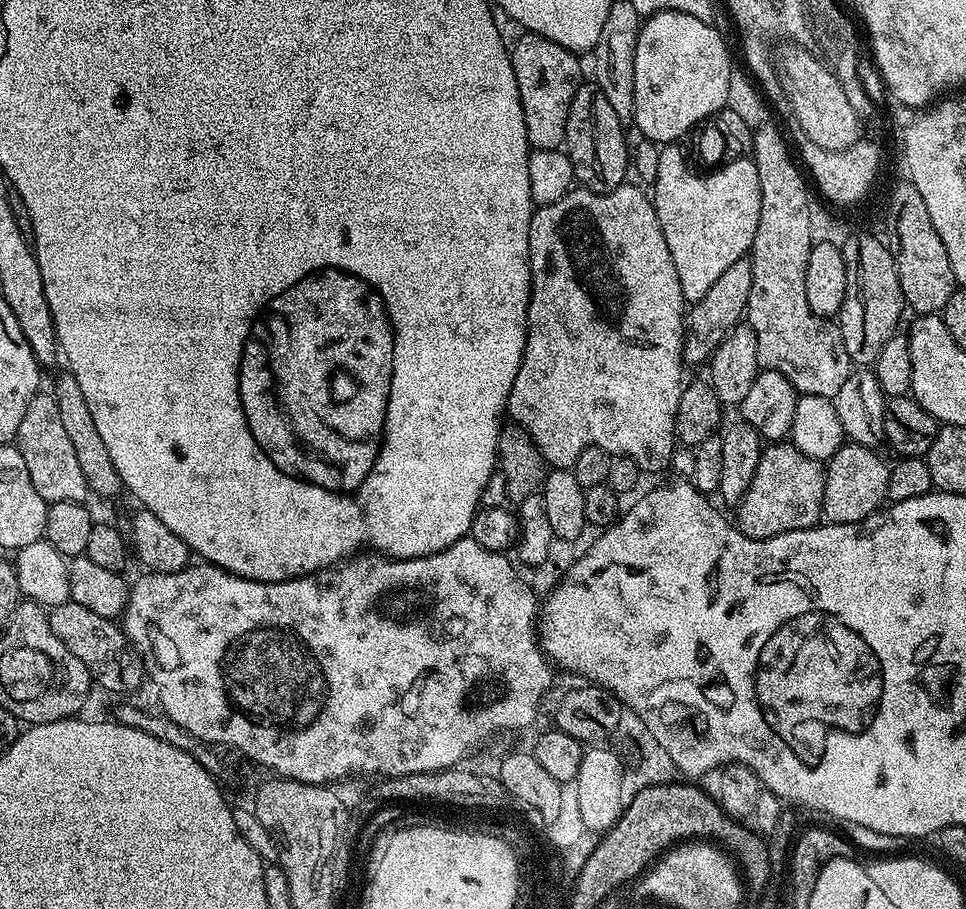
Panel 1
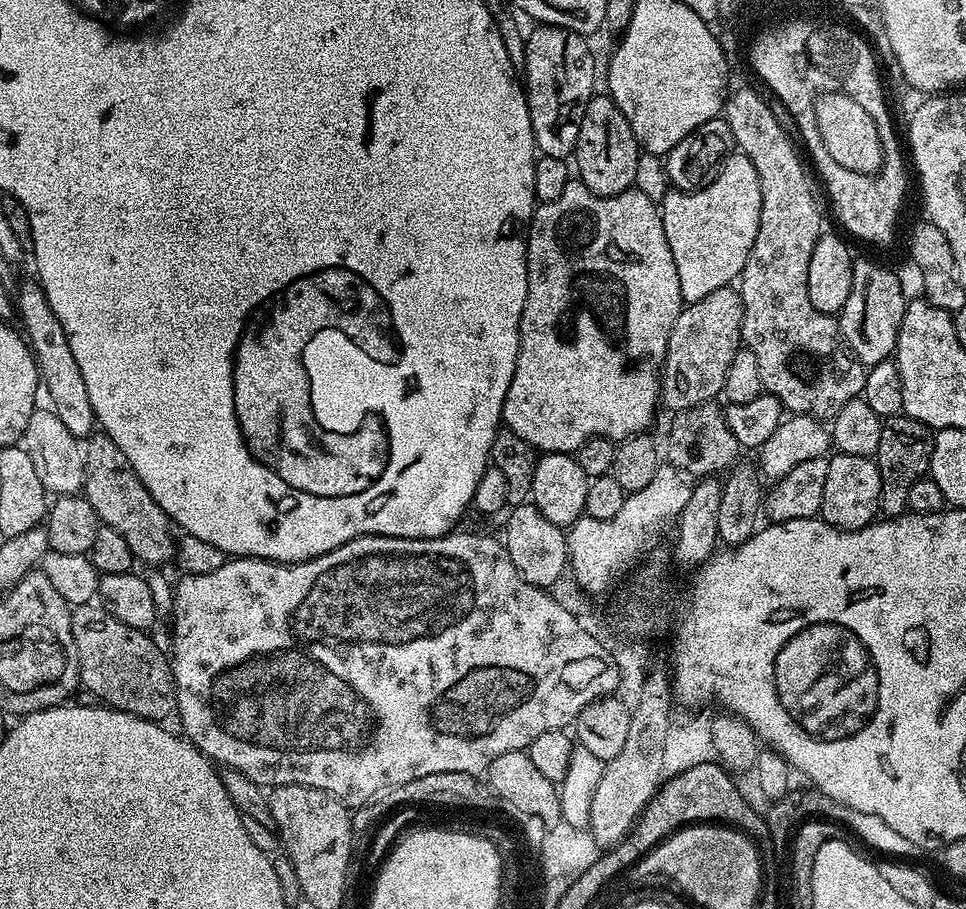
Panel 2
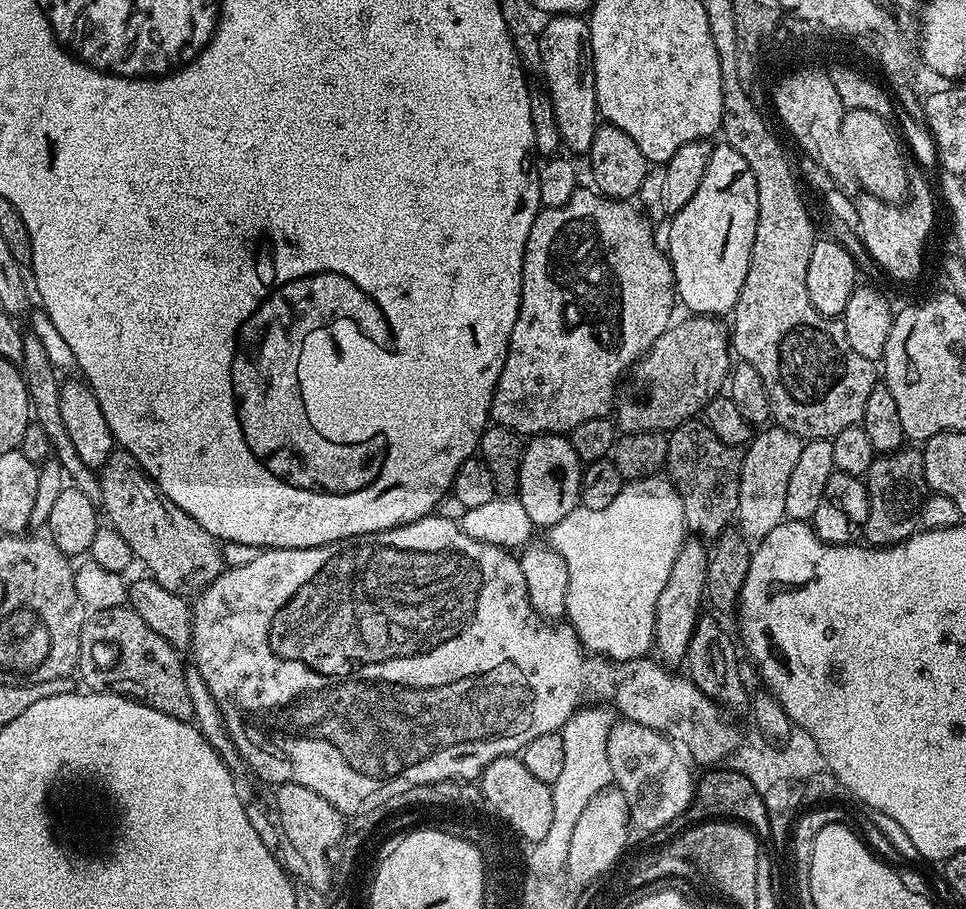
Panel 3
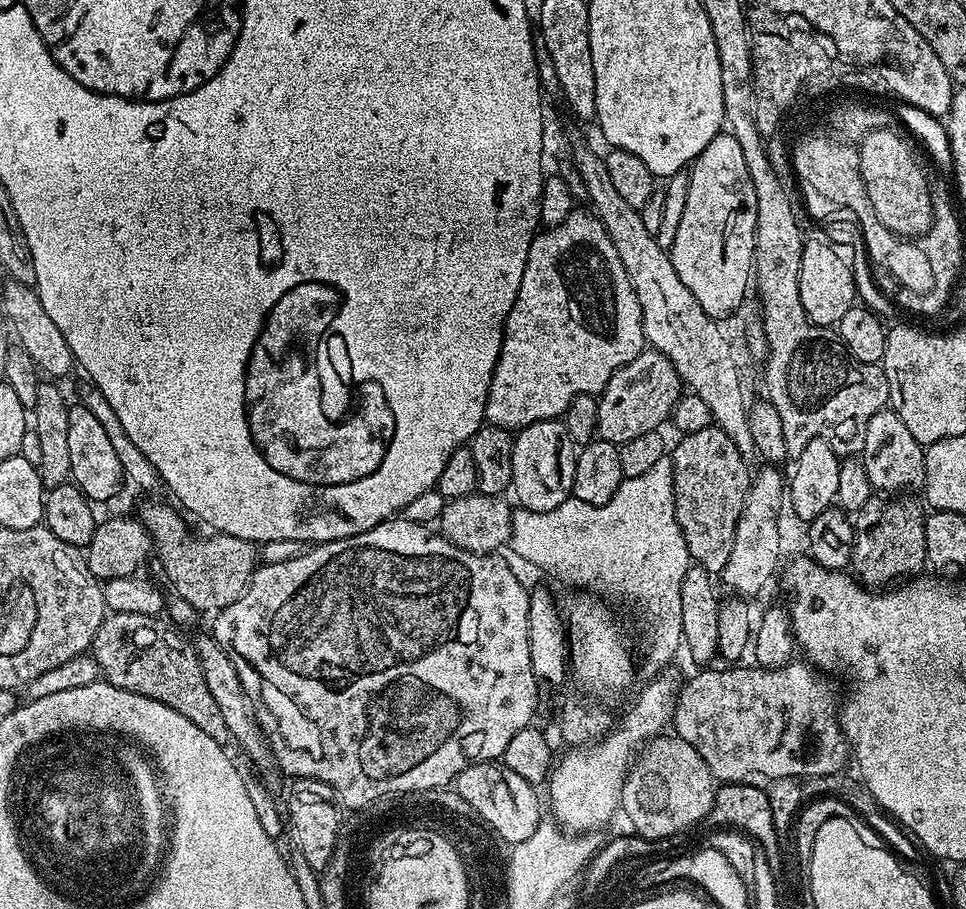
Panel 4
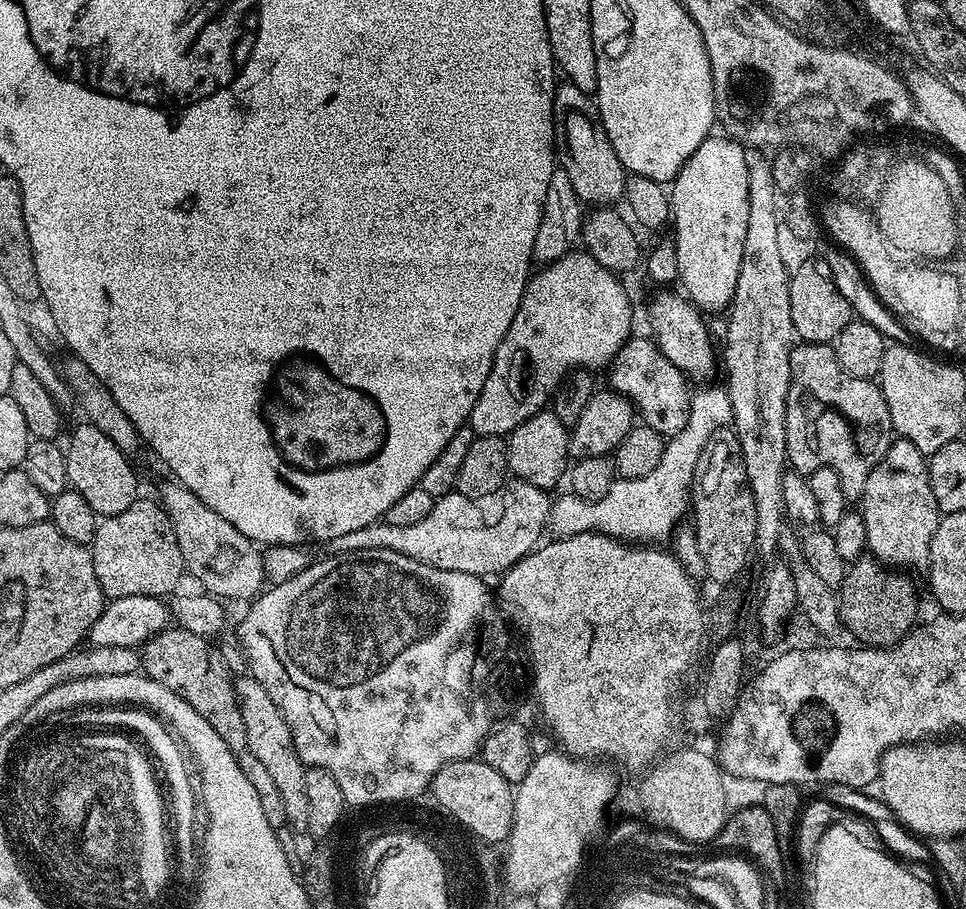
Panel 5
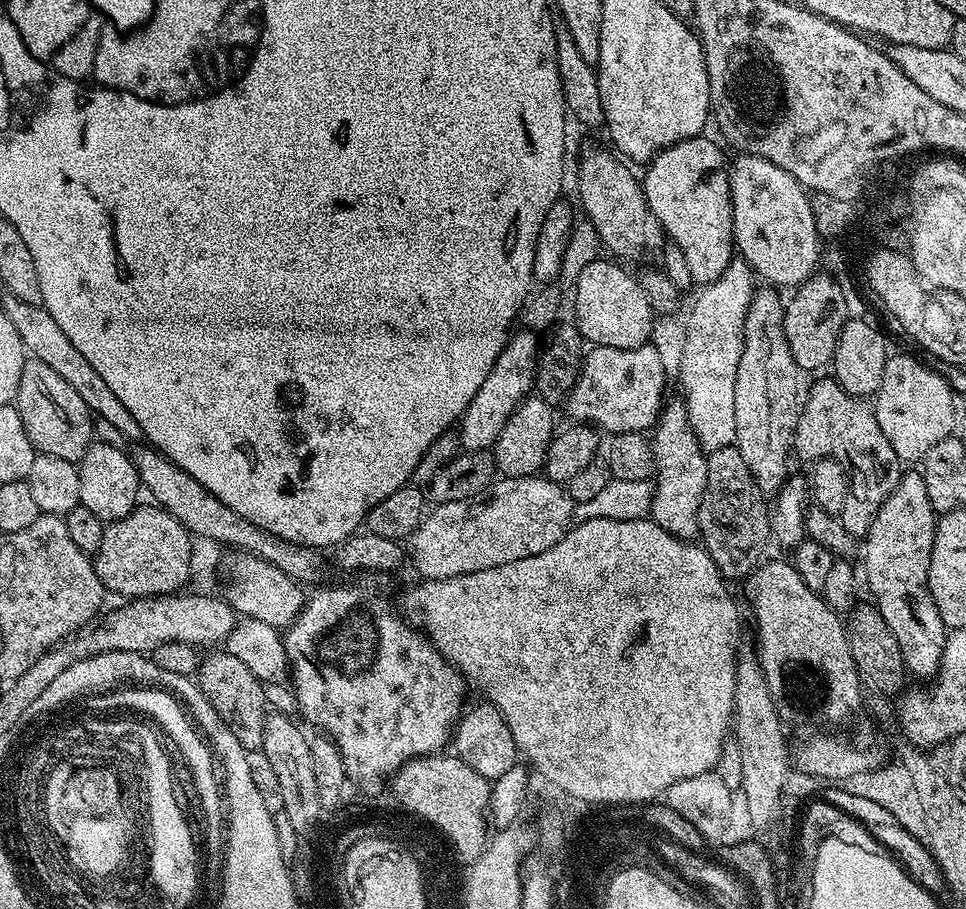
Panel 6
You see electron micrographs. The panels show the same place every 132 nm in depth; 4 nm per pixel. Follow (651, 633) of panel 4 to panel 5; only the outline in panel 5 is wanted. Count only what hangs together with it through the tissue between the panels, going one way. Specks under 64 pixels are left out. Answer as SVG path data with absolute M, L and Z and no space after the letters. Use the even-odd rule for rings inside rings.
M700 386L693 391L690 422L686 422L686 430L667 437L662 462L658 462L658 466L654 466L646 478L618 478L610 490L606 490L606 494L597 500L583 500L581 496L571 494L556 496L551 501L547 521L551 535L559 538L583 532L601 532L604 536L613 536L625 542L667 541L689 511L692 480L696 477L698 458L702 458L702 446L706 446L714 430L729 427L732 422L732 407L727 391L723 387L706 387L710 386Z

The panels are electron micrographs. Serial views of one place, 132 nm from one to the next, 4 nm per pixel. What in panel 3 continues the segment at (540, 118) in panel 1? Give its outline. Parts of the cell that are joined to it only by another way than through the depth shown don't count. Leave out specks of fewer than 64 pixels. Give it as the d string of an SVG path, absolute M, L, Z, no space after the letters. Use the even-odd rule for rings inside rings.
M556 14L551 17L540 35L540 53L544 67L544 80L550 90L550 98L554 102L554 118L560 131L561 145L572 152L587 154L592 148L594 134L598 127L596 110L596 87L594 86L594 66L592 65L592 44L588 40L590 30L587 19L576 14Z

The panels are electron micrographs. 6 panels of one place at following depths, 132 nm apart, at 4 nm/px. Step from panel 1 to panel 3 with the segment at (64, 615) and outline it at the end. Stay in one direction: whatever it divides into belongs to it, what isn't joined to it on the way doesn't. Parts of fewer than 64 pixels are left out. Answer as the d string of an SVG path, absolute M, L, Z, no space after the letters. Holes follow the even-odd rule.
M130 606L98 609L85 615L80 631L78 676L94 692L115 692L167 716L191 721L196 708L188 689L181 653L170 641L154 634Z

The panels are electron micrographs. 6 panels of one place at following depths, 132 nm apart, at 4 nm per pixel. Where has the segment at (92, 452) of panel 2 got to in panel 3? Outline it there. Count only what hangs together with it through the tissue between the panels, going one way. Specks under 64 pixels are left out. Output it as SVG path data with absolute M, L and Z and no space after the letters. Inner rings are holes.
M123 450L113 451L112 457L99 469L102 488L102 512L107 523L130 546L133 557L148 567L147 575L166 590L185 598L208 588L224 571L226 565L221 545L186 510L174 506L166 494L152 481L135 458Z

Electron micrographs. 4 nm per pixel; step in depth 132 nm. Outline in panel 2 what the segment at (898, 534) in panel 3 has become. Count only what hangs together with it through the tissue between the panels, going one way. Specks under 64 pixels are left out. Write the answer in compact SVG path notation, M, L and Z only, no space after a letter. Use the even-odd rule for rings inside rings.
M903 414L887 417L881 423L880 429L882 438L878 438L878 450L874 457L878 474L882 478L880 512L885 517L895 518L905 515L910 486L914 486L914 482L923 480L929 475L934 432L922 422Z

